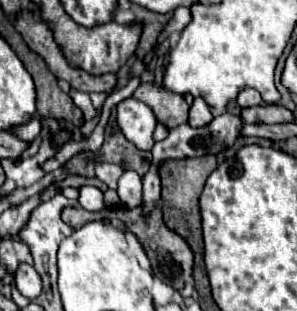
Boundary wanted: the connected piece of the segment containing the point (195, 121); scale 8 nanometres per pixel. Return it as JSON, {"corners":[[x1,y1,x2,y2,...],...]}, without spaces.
{"corners":[[194,98,188,112,188,124,194,128,200,128,200,126,206,126,210,120,212,120,212,114,210,114,208,104,202,98]]}

